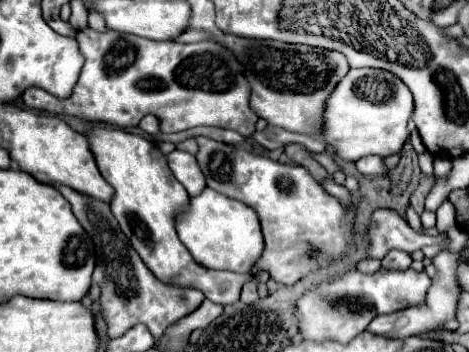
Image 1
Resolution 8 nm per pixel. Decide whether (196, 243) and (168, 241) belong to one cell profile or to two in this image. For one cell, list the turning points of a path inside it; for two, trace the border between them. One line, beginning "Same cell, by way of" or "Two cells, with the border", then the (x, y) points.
Two cells, with the border (190, 197), (189, 209), (177, 218), (176, 229), (181, 242), (183, 242), (191, 256), (199, 264), (213, 270), (230, 270), (231, 272), (242, 274)

